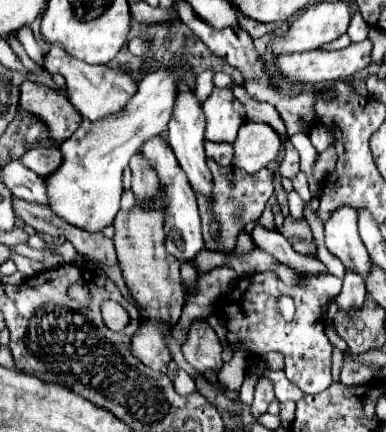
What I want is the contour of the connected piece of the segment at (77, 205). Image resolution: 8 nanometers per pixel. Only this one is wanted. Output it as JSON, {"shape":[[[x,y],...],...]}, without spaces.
{"shape":[[[181,65],[177,71],[155,69],[139,81],[137,93],[123,111],[97,123],[83,119],[81,127],[67,141],[63,141],[63,163],[53,175],[47,177],[49,207],[61,219],[85,231],[101,231],[113,223],[123,191],[123,169],[149,137],[165,133],[169,113],[173,113],[173,97],[177,95],[179,79],[185,79],[189,87],[195,87],[195,73],[191,67]]]}

